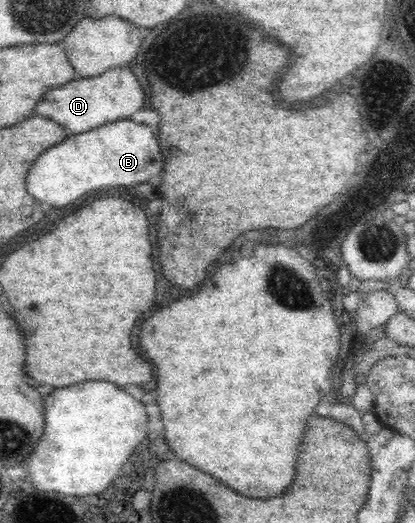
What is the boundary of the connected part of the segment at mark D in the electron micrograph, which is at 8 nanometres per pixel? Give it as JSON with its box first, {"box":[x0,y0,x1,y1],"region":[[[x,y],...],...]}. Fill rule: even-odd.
{"box":[35,66,146,134],"region":[[[118,66],[91,78],[76,77],[76,81],[44,93],[36,103],[35,113],[55,121],[69,134],[77,134],[134,115],[138,109],[142,109],[142,105],[146,105],[144,99],[144,91],[134,73]]]}

